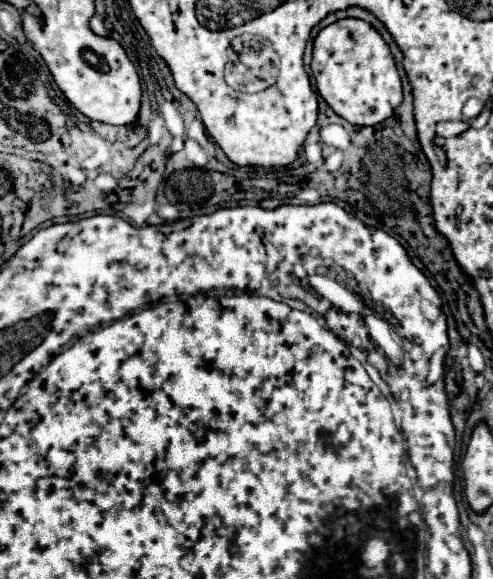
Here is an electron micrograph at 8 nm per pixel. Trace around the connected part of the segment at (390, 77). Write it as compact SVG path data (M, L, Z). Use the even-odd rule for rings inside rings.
M340 19L324 27L314 39L312 73L320 97L352 125L382 123L402 103L402 83L394 57L380 33L366 21Z

